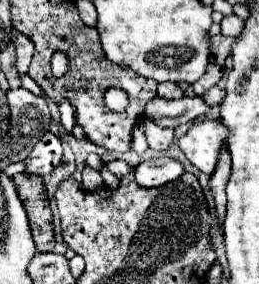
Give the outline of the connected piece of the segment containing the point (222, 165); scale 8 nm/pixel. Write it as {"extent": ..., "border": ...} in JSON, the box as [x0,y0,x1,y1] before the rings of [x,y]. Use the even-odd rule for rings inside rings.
{"extent":[209,152,231,222],"border":[[[225,152],[221,156],[217,170],[211,174],[211,180],[209,180],[213,196],[215,196],[215,204],[217,204],[219,222],[223,222],[223,216],[225,216],[225,186],[227,186],[227,180],[229,180],[229,172],[231,172],[231,158]]]}

